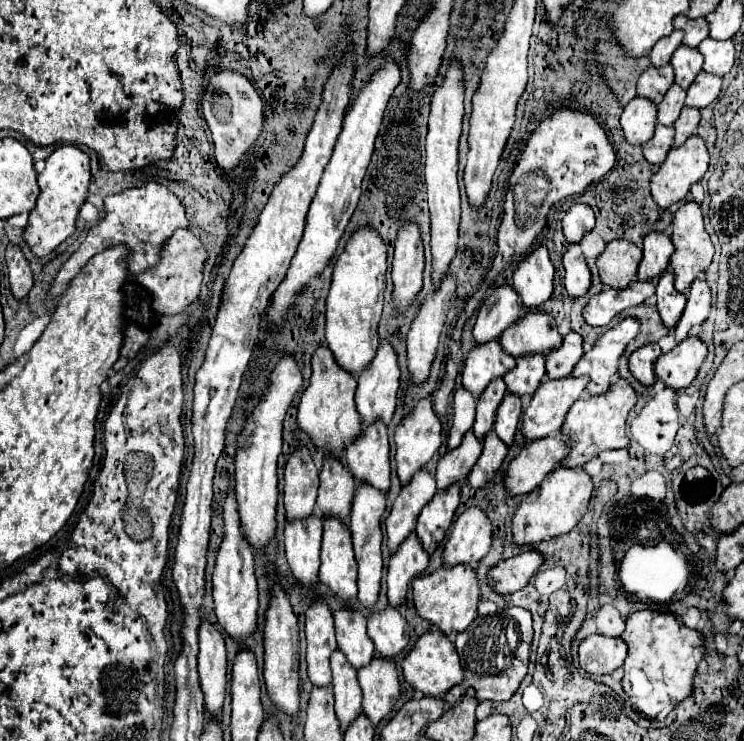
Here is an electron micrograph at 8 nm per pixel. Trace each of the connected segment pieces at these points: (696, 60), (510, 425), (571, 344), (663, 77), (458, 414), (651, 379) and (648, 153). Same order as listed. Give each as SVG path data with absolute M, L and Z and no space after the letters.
M681 45L671 57L671 65L675 71L675 83L681 85L683 89L687 89L701 71L703 55L699 55L697 49Z
M507 393L503 397L503 403L497 407L497 413L495 413L495 433L501 437L501 441L505 445L511 445L513 443L513 437L515 437L515 431L517 431L517 425L519 425L519 417L521 417L521 401L517 395L511 395Z
M571 331L563 337L563 343L561 343L561 347L557 347L557 351L549 351L545 355L547 377L549 379L569 377L569 373L573 371L575 363L581 357L583 357L583 339L579 333Z
M671 65L663 67L649 67L641 73L637 81L637 95L649 99L651 103L659 103L667 89L673 85L673 71Z
M465 387L455 389L455 393L453 393L453 423L451 423L451 431L449 431L449 439L447 439L449 449L455 449L461 443L467 429L473 427L475 403L477 403L477 399Z
M649 343L639 347L637 351L631 353L629 357L629 371L631 375L645 387L651 387L657 379L653 373L653 363L657 361L657 357L661 355L661 349L657 343Z
M665 125L655 127L653 139L643 145L643 155L651 165L661 165L663 163L667 151L673 145L673 135L675 135L673 127L665 127Z

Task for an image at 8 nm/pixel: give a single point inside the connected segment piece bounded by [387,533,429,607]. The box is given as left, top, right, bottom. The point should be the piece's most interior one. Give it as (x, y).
(405, 564)

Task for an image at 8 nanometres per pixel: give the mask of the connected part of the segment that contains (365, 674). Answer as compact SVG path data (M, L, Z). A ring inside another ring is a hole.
M375 655L367 667L357 671L359 685L363 689L363 711L377 725L393 709L399 697L399 677L395 663Z

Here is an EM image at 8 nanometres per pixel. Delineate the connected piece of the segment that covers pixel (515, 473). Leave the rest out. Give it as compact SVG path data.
M545 437L539 441L527 443L515 459L509 461L503 485L509 495L525 495L531 493L539 483L547 477L547 473L559 465L569 447L559 437Z

